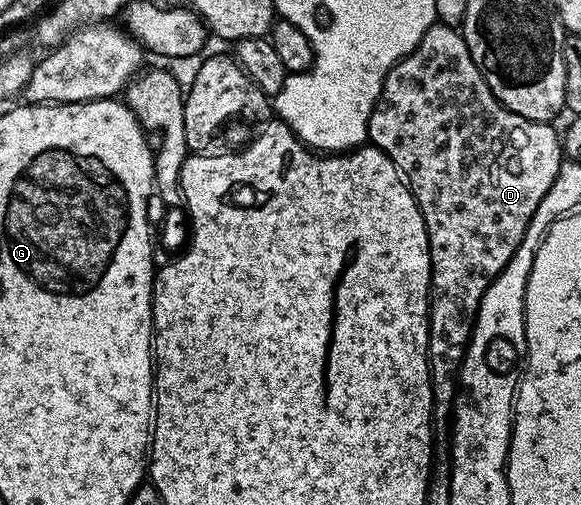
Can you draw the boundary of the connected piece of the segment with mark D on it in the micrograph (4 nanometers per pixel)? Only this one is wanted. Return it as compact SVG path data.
M441 22L434 23L420 38L420 42L410 51L406 57L384 78L382 87L382 99L372 110L370 115L369 143L379 148L389 160L395 164L402 173L407 184L410 185L410 193L414 195L414 201L418 209L422 211L422 217L426 223L426 233L430 243L430 385L434 395L434 443L438 446L449 445L452 439L452 428L448 421L452 416L454 397L458 390L458 374L462 370L462 360L468 354L470 333L474 330L474 317L478 311L478 304L482 301L482 295L488 290L488 286L504 270L504 266L516 254L540 202L548 194L552 182L556 182L556 174L564 163L564 149L560 139L560 132L554 129L553 123L541 124L528 118L520 118L512 110L508 110L492 94L488 82L480 74L476 62L472 62L470 51L466 45L466 39L462 37L457 27Z

